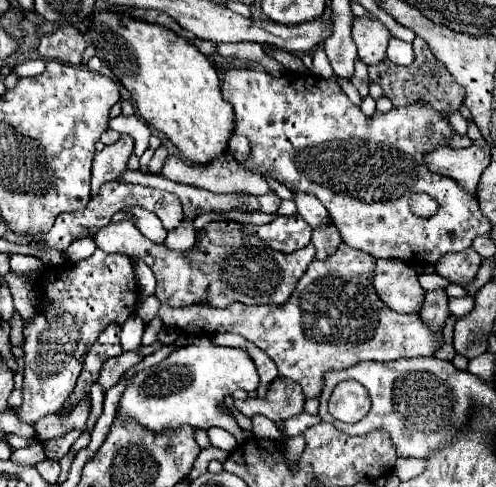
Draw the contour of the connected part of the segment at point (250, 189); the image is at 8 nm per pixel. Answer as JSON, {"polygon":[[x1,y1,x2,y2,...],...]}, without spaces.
{"polygon":[[223,154,219,156,215,162,211,162,209,166,193,166,187,162,181,162,179,158,169,156,165,162,165,170,161,172,161,176,173,180,173,182,181,182,181,184,189,184,195,188,203,188,203,190,211,190,215,194,229,194,229,192,243,192,243,194,251,194,251,196,263,196,269,192,269,186,265,182,265,178,257,172,247,170,245,166,241,166,231,154]]}

